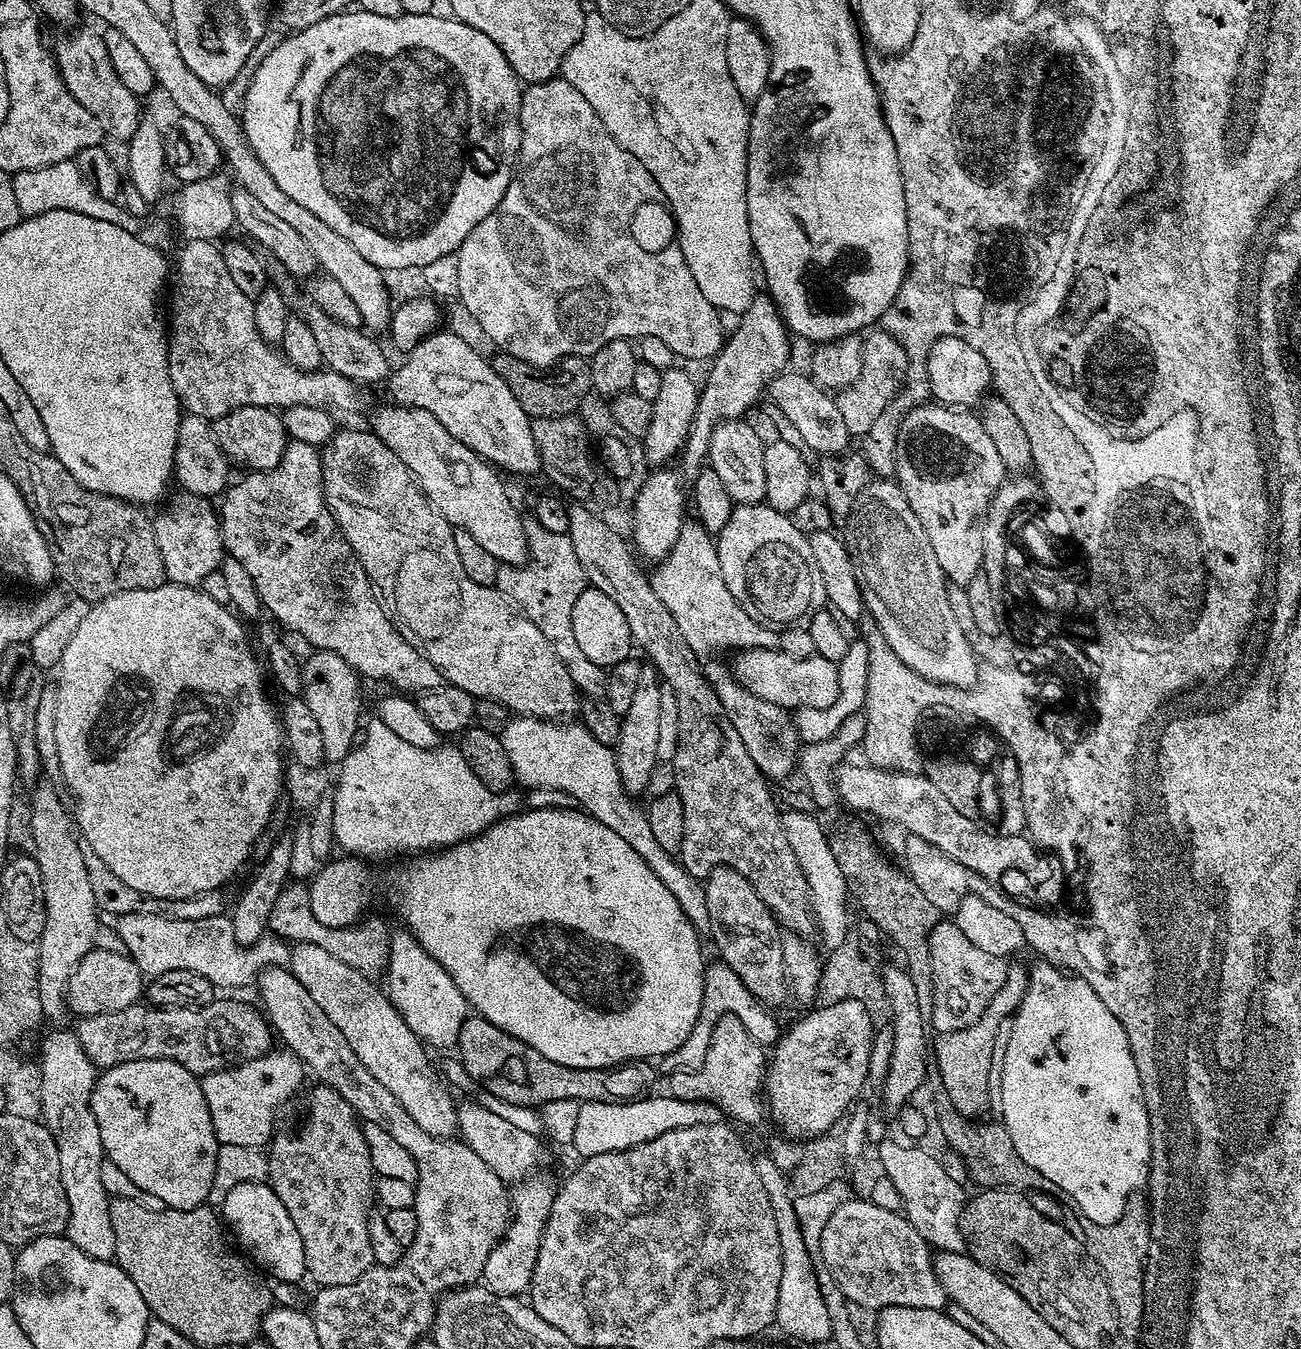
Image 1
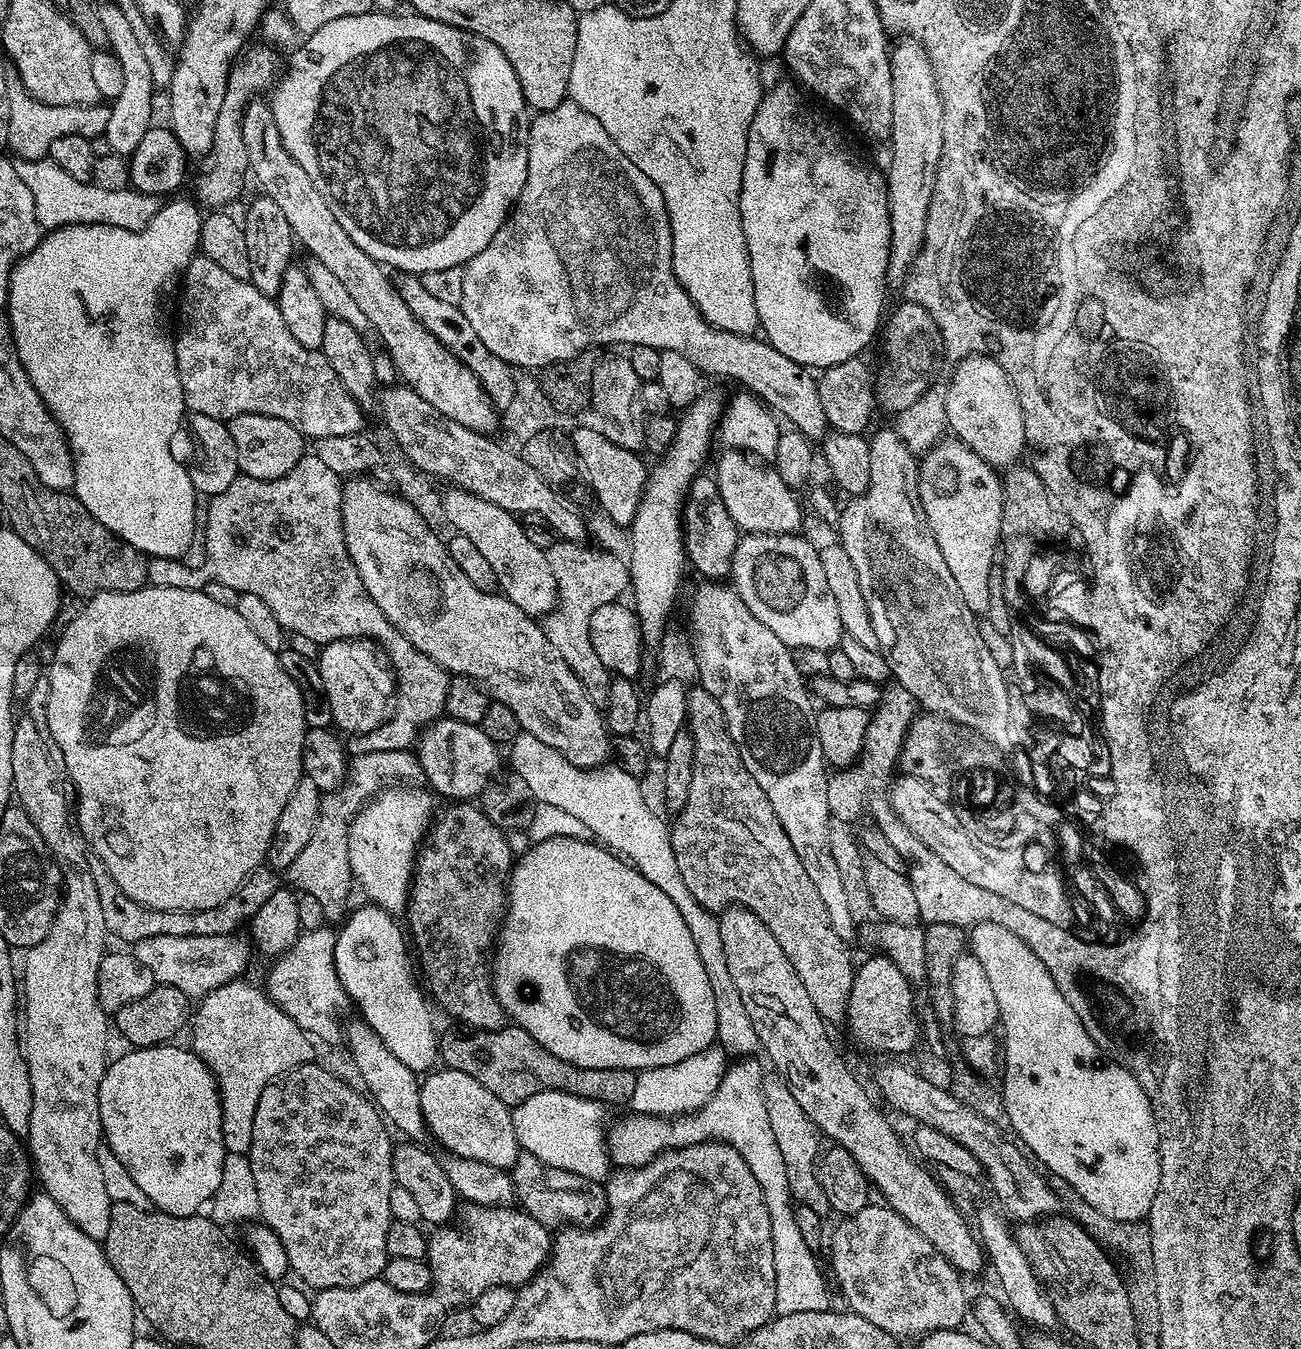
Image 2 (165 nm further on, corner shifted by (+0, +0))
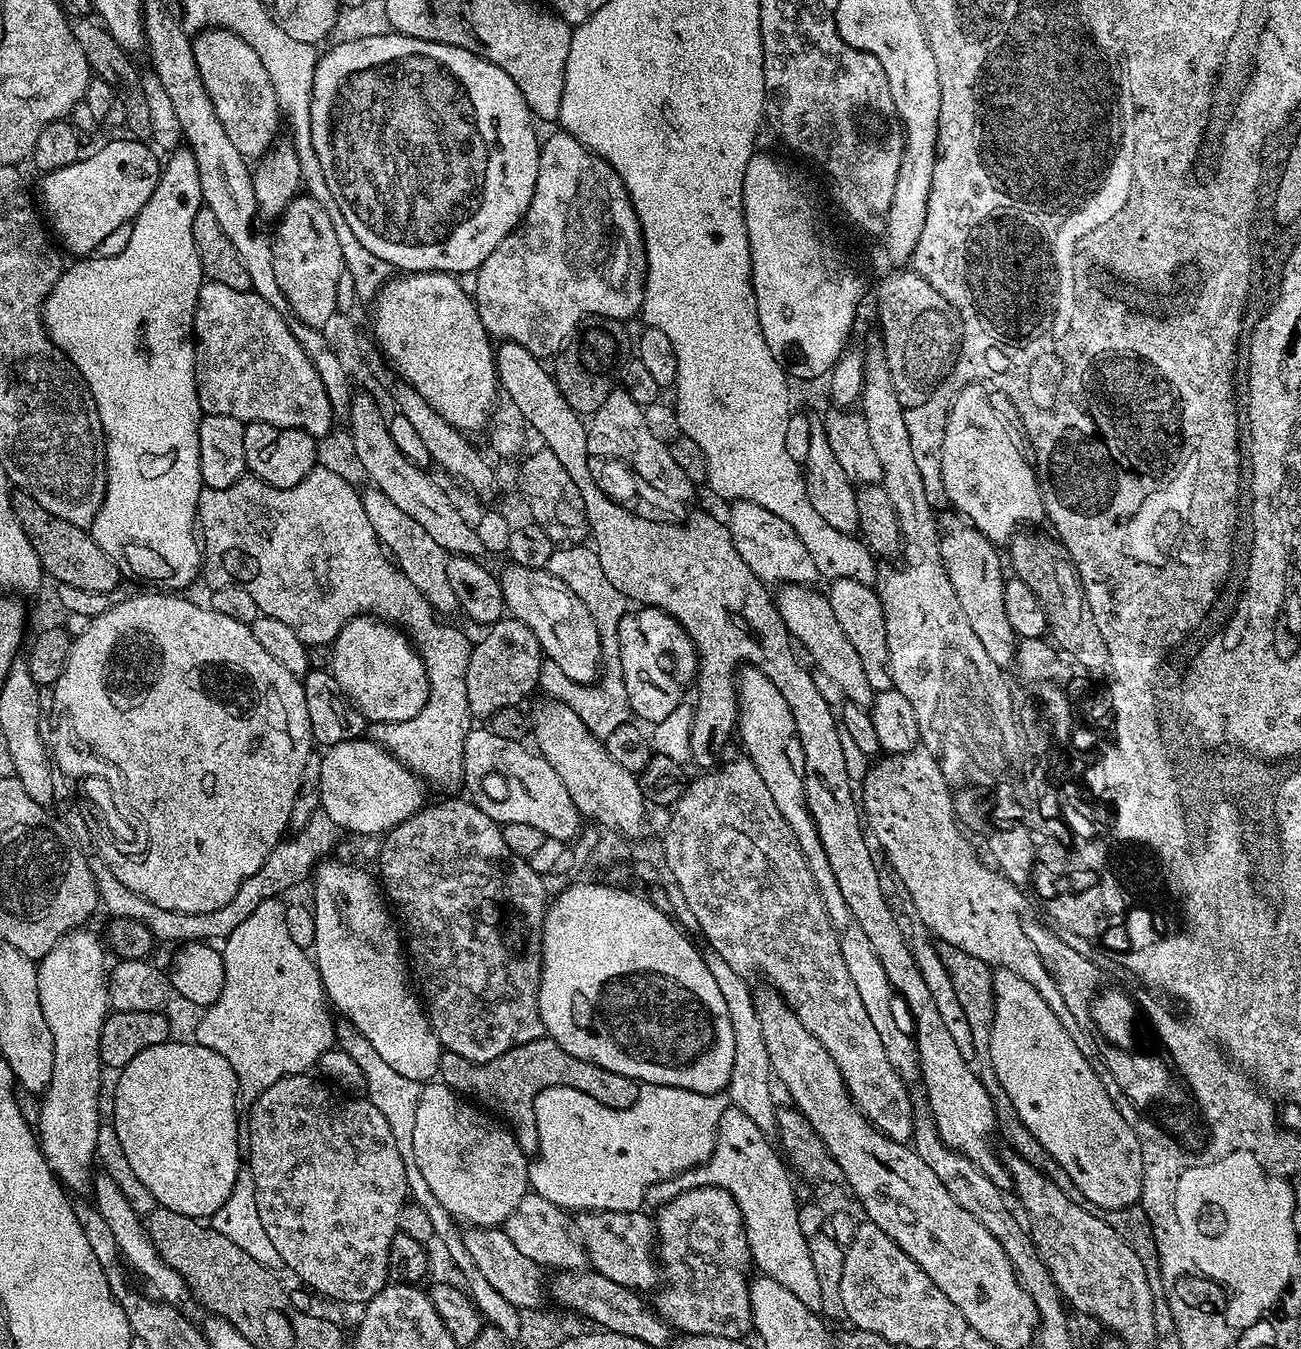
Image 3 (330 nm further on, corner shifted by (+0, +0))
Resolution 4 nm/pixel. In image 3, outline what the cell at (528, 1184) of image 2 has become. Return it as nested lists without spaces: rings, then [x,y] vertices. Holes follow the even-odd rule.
[[[643,1211],[581,1212],[575,1217],[577,1220],[574,1220],[574,1232],[584,1245],[587,1263],[595,1271],[610,1278],[610,1282],[618,1282],[618,1286],[626,1286],[633,1292],[648,1294],[648,1291],[651,1293],[657,1287],[662,1272],[654,1259],[654,1220],[651,1215],[644,1215]]]

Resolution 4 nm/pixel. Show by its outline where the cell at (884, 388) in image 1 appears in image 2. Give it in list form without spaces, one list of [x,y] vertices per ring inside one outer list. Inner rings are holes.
[[[900,302],[896,309],[889,311],[886,316],[886,323],[882,328],[882,340],[884,336],[884,365],[878,370],[878,379],[874,384],[875,401],[885,408],[891,414],[899,414],[902,410],[906,410],[906,406],[918,402],[918,398],[922,398],[922,394],[926,394],[928,387],[937,379],[936,376],[936,355],[941,355],[942,341],[940,338],[940,327],[934,322],[934,318],[930,318],[930,314],[926,310],[922,310],[922,306],[917,304],[909,304]]]

